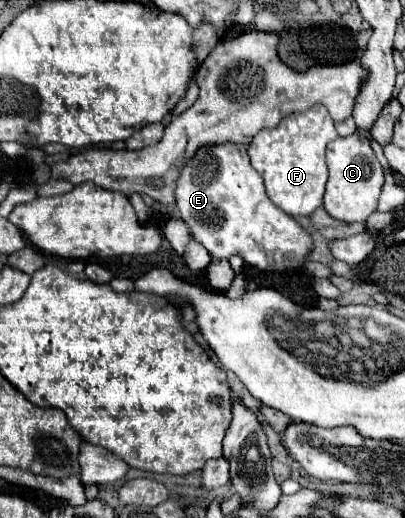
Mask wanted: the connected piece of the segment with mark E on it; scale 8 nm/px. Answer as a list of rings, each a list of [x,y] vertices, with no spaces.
[[[220,143],[220,145],[202,145],[184,165],[182,165],[182,171],[180,171],[180,177],[178,177],[178,183],[176,183],[176,205],[178,205],[178,213],[182,217],[182,221],[190,227],[190,231],[194,233],[196,241],[200,241],[208,253],[214,257],[214,259],[230,259],[232,255],[240,255],[248,265],[254,265],[258,269],[272,269],[272,271],[286,271],[286,269],[296,269],[296,267],[302,267],[304,265],[304,257],[306,253],[310,251],[312,247],[312,239],[310,235],[290,217],[286,215],[282,209],[278,209],[266,195],[266,187],[264,187],[264,179],[260,177],[260,173],[250,165],[250,159],[248,159],[248,147],[244,143]]]

